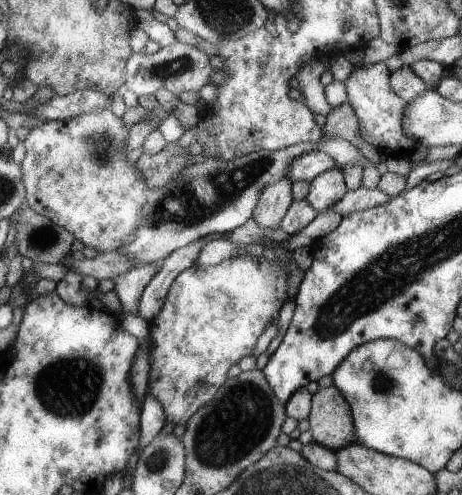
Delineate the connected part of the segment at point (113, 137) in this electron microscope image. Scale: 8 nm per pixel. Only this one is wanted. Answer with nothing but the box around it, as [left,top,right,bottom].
[21,108,150,253]

